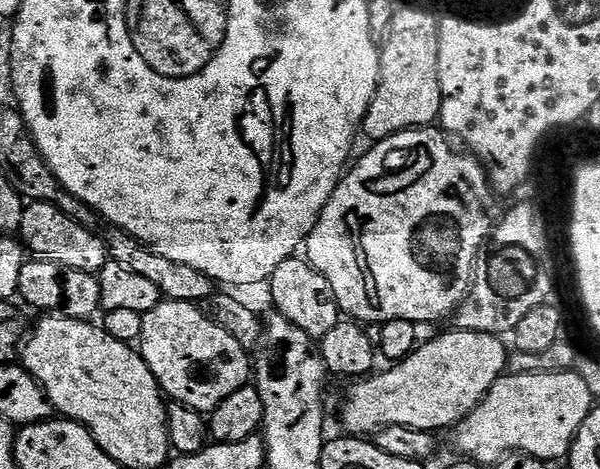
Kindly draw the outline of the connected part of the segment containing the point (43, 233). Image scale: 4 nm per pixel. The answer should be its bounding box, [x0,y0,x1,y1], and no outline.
[17,201,109,272]

